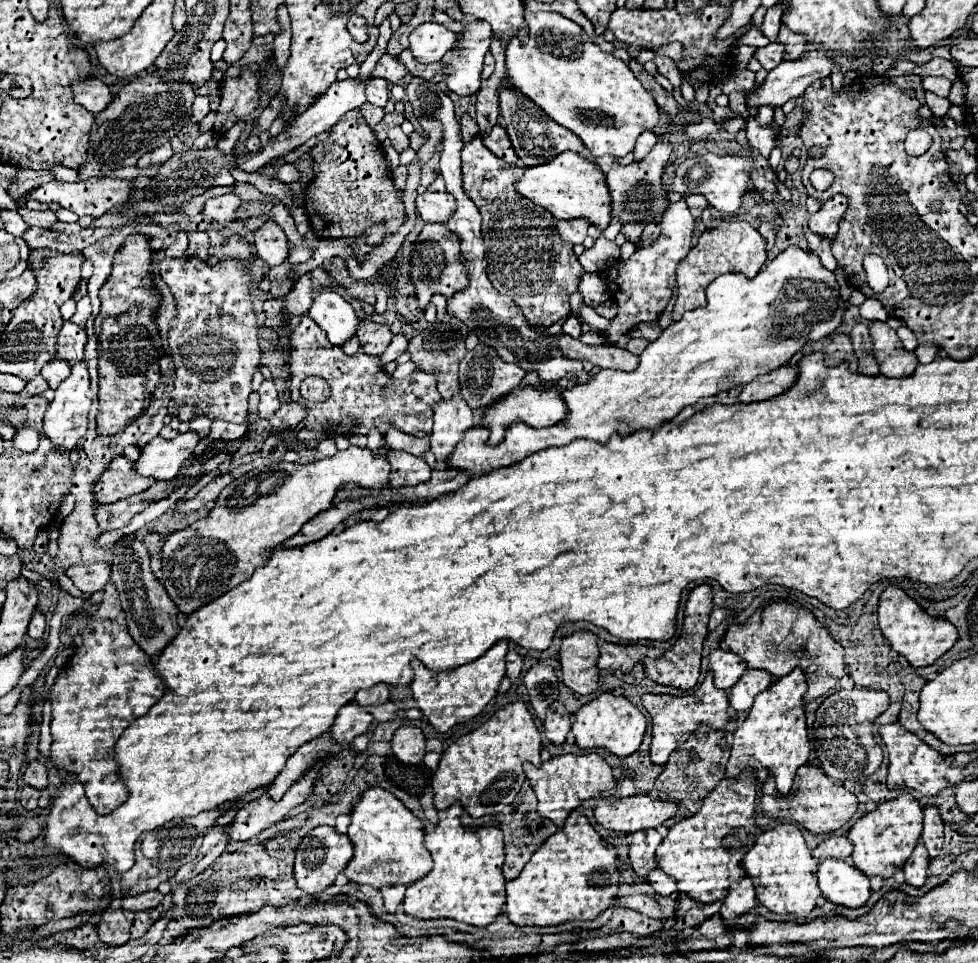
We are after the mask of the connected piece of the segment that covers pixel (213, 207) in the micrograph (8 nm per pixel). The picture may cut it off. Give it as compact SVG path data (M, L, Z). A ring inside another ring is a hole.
M225 194L225 196L217 196L217 198L211 198L207 200L205 204L205 214L211 216L215 222L219 224L227 224L231 222L237 206L241 204L241 198L235 196L235 194Z

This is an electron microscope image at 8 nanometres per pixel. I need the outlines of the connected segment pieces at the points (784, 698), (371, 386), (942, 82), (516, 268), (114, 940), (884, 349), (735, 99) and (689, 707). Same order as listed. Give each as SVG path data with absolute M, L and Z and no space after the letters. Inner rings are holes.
M801 668L791 674L777 678L765 692L761 692L747 716L747 720L737 728L735 742L731 748L731 758L727 762L727 778L739 776L745 768L767 768L775 778L779 778L777 792L787 796L799 766L807 764L809 740L803 712L803 694L807 692L807 680Z
M305 314L301 316L297 328L291 332L291 400L309 406L309 416L305 418L305 428L323 432L327 436L335 434L363 434L367 436L371 428L377 428L381 436L387 434L387 426L397 426L405 434L417 436L417 432L431 432L433 428L433 406L441 400L437 392L437 380L427 372L413 372L403 380L395 380L383 368L379 368L379 356L367 356L357 352L347 356L339 346L331 346L325 332ZM305 376L321 376L329 382L331 396L321 404L309 404L301 398L300 384Z
M923 78L923 88L927 92L933 92L937 96L949 96L949 90L951 90L951 80L947 78Z
M475 136L463 148L461 156L463 188L483 216L487 274L491 284L519 304L531 326L549 328L559 318L571 314L569 296L577 290L579 276L585 272L573 252L573 246L563 242L555 232L557 220L551 216L551 212L519 196L515 180L523 176L523 168L511 166L493 156L483 146L481 136Z
M105 910L97 926L99 940L107 946L121 946L129 940L129 928L133 924L133 912Z
M873 322L871 324L871 338L873 338L873 354L881 368L881 374L889 378L903 378L911 376L915 368L919 366L919 360L913 352L907 352L895 334L893 328L889 328L885 322Z
M731 92L729 94L729 108L733 108L733 112L737 112L741 118L749 118L749 110L747 110L747 102L745 102L745 92Z
M707 672L703 684L697 688L697 692L687 696L667 696L667 694L643 694L643 706L651 716L651 728L653 728L653 742L651 742L651 762L653 764L665 764L669 760L669 754L679 748L691 736L691 732L697 730L697 724L707 724L715 730L723 730L723 726L729 722L729 700L727 692L713 686L713 674Z

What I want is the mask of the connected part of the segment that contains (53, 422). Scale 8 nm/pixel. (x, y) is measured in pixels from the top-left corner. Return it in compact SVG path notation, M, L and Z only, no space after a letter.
M77 362L71 368L71 376L67 380L63 380L59 384L59 388L55 390L55 400L47 406L47 412L45 412L43 432L55 444L55 448L59 452L75 450L79 440L85 436L89 406L91 406L91 398L89 398L89 372L87 372L85 362Z

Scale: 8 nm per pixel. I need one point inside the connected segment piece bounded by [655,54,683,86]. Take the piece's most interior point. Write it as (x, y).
(666, 66)

